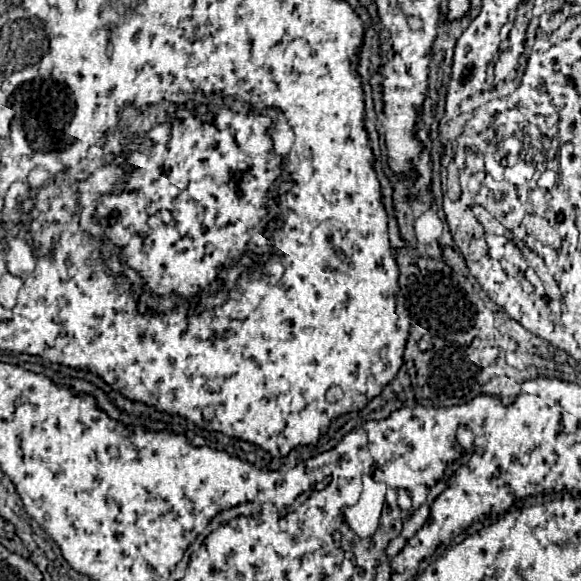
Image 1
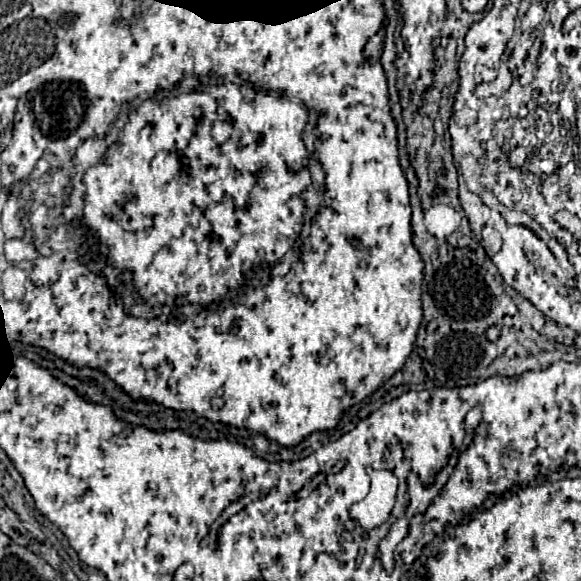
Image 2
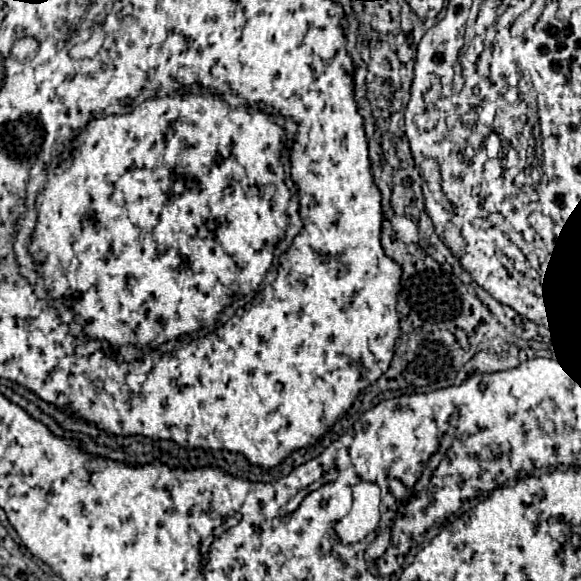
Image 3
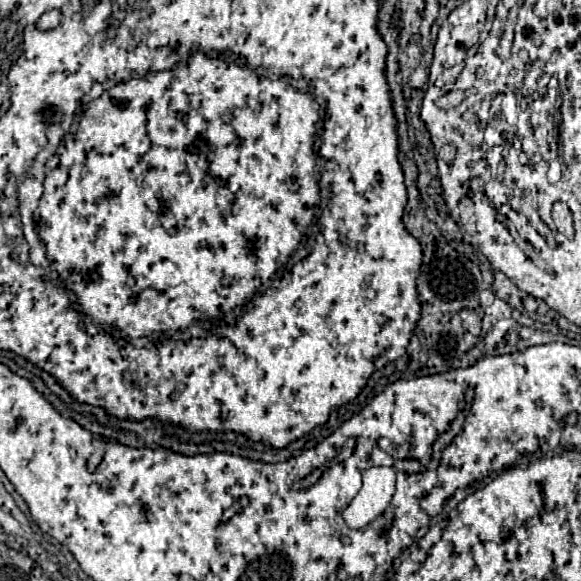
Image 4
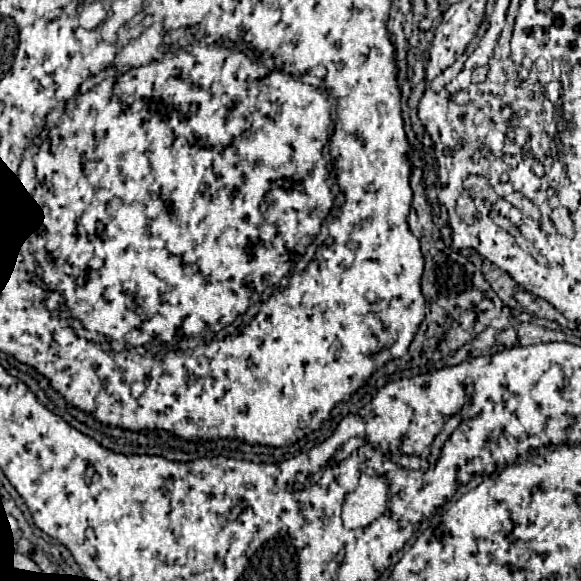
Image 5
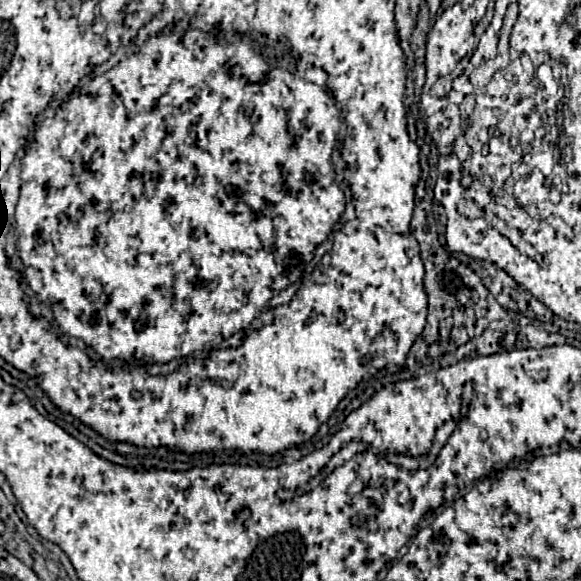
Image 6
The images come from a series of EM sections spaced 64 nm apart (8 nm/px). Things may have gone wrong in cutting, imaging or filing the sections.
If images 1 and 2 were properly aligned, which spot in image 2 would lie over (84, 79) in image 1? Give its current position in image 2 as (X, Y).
(101, 76)

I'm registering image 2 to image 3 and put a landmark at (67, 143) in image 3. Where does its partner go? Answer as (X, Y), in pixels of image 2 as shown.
(106, 115)

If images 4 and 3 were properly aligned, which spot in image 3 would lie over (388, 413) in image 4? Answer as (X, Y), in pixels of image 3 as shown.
(376, 431)

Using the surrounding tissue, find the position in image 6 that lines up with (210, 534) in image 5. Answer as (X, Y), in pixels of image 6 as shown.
(208, 538)

